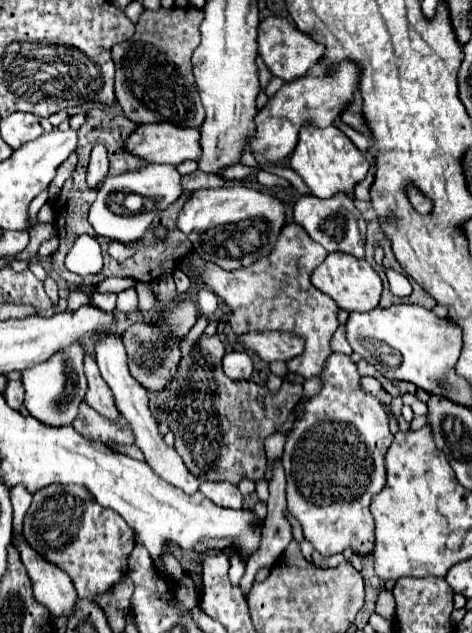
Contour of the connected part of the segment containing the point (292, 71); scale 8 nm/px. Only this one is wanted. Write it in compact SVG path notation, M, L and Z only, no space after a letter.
M269 16L259 24L257 44L259 44L259 56L263 58L263 62L271 70L271 74L285 82L291 82L291 80L303 76L325 54L325 48L319 42L315 42L313 38L309 38L307 34L303 34L301 30L297 30L285 18L279 18L279 16Z

